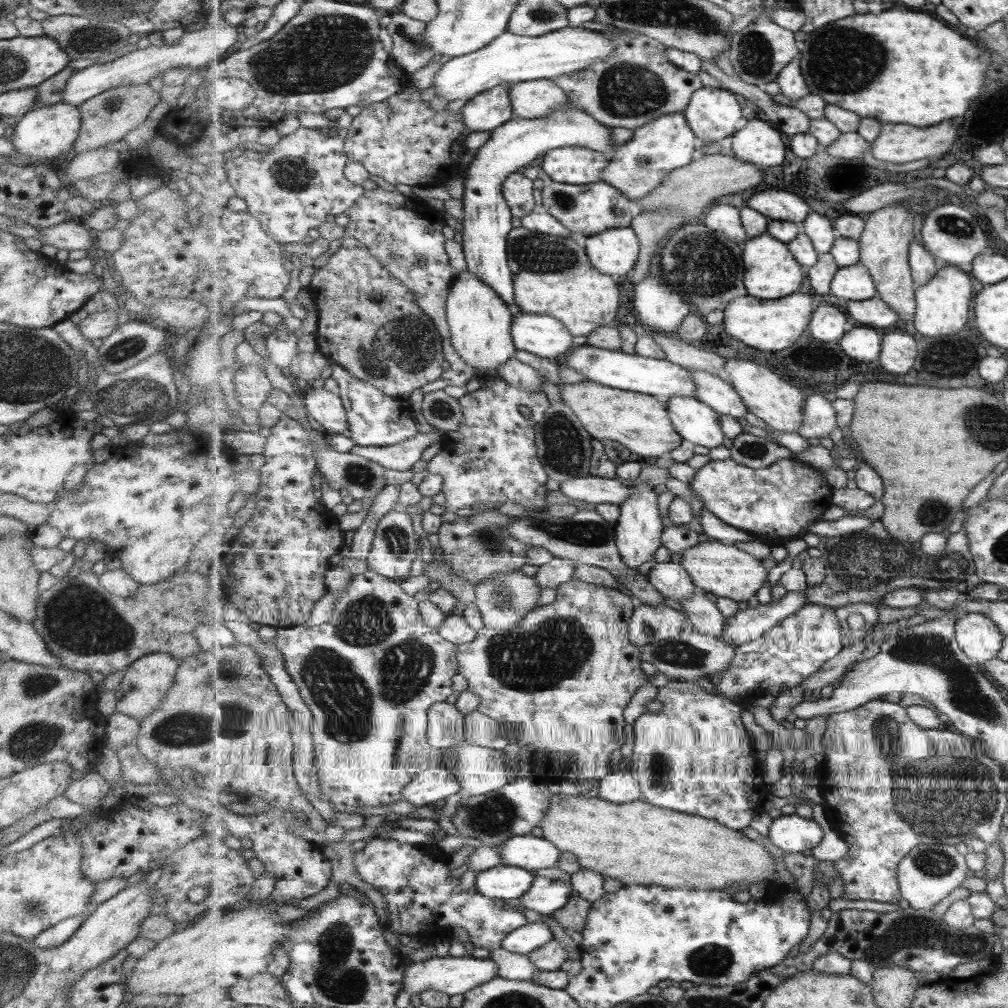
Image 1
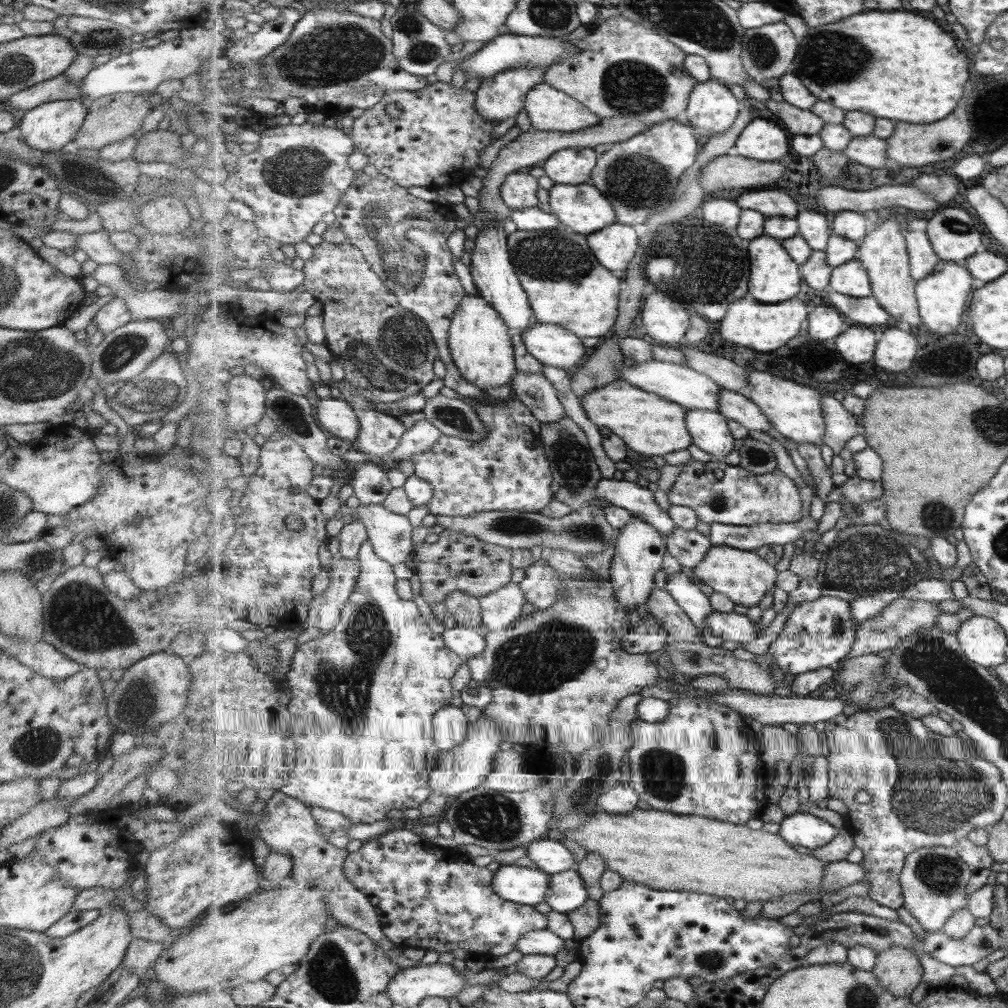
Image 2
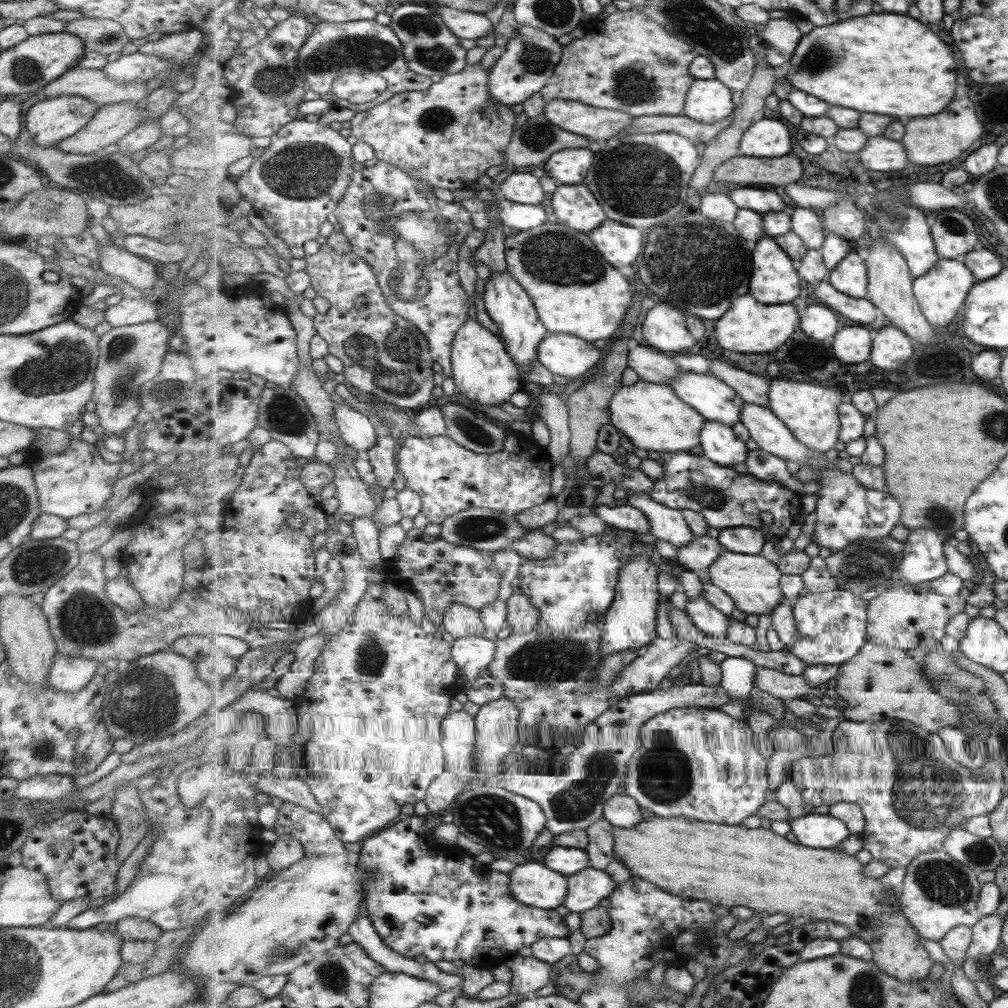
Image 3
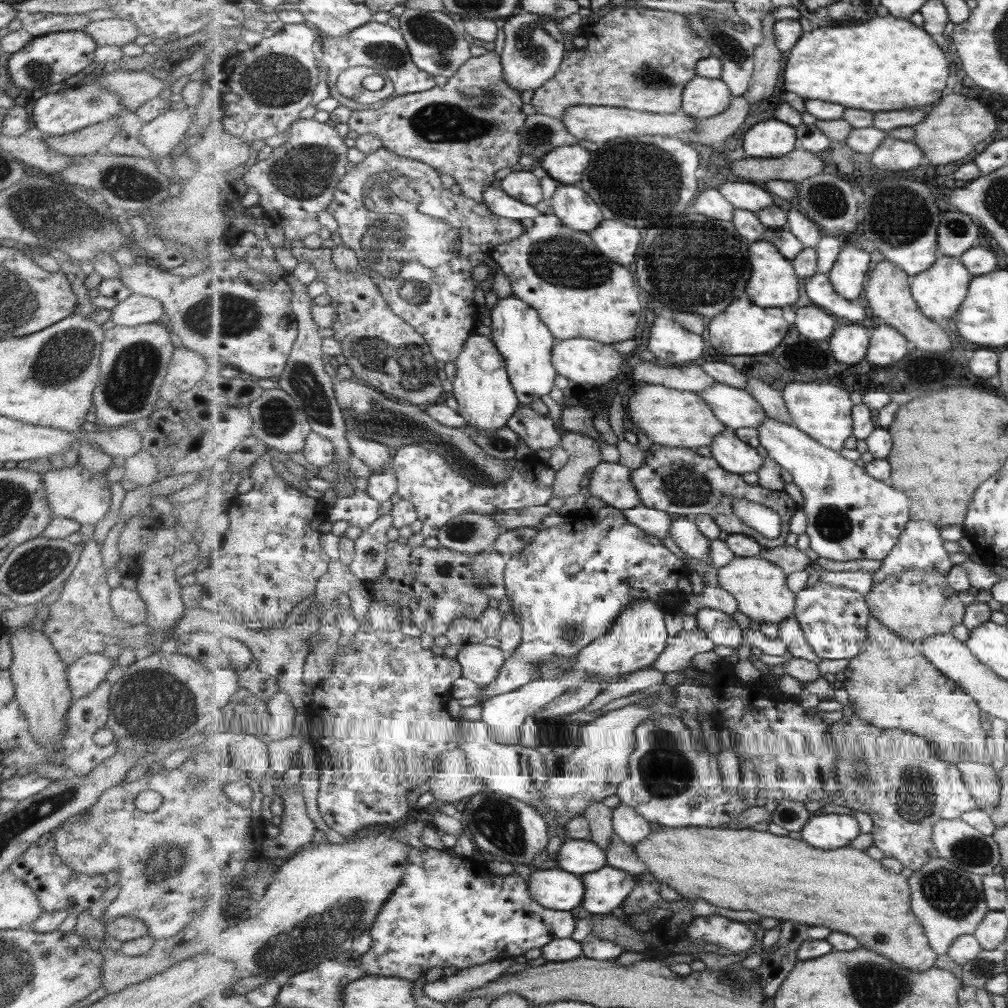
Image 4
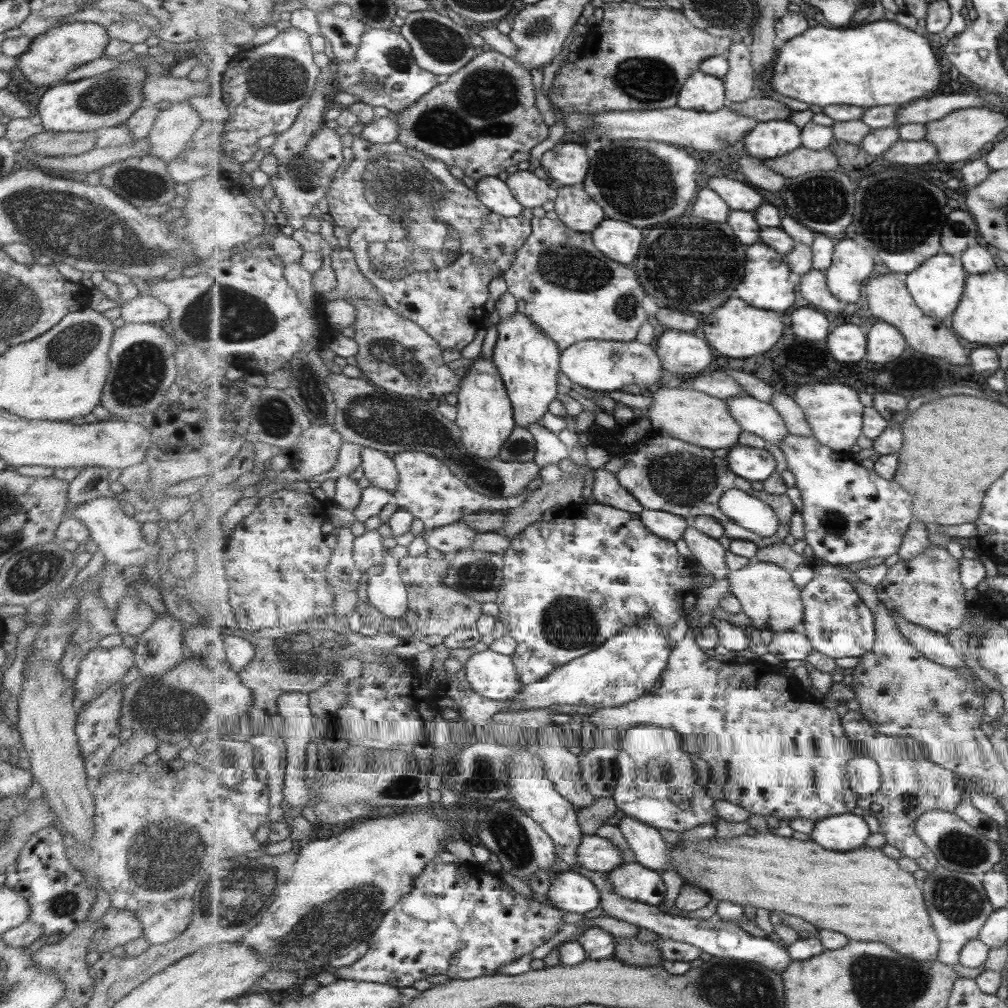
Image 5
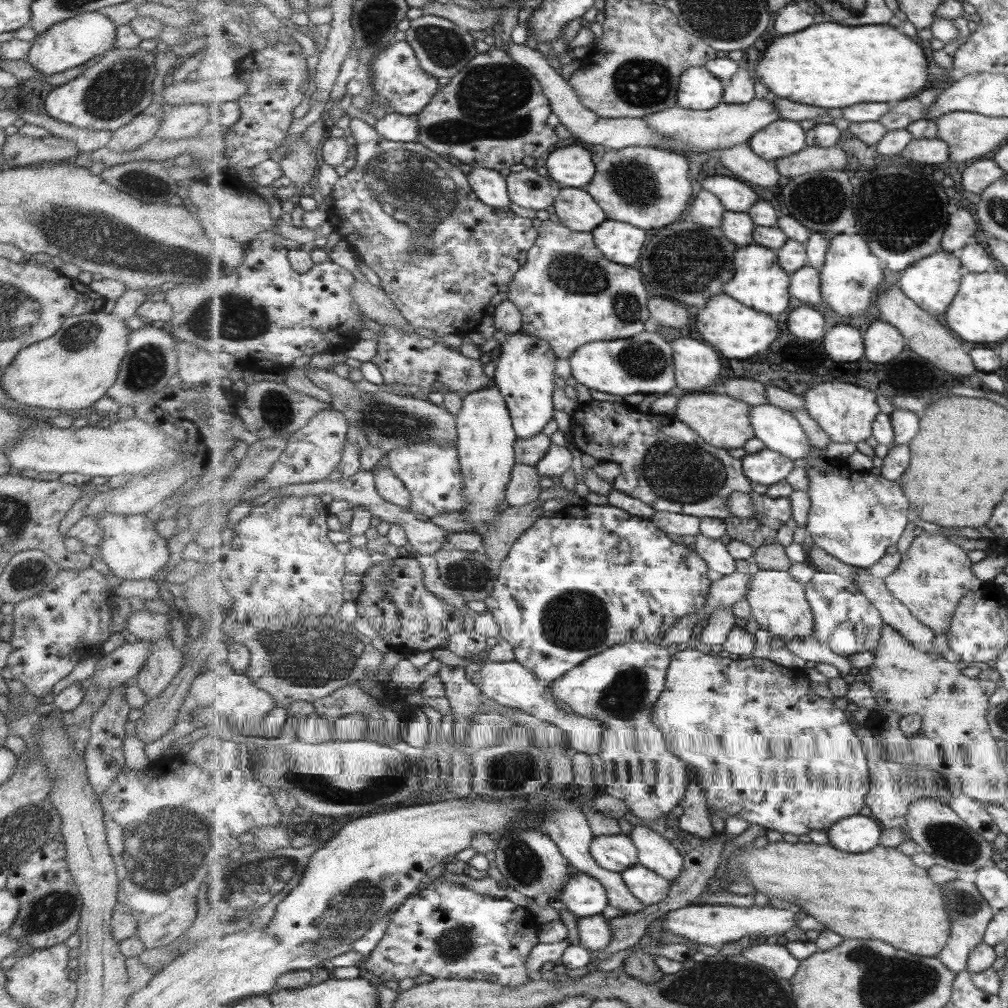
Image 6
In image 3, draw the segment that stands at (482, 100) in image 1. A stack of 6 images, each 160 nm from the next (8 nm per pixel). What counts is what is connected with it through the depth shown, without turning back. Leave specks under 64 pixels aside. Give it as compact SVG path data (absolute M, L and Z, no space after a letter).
M524 24L517 25L515 35L505 46L506 50L490 70L490 93L496 103L505 106L524 104L526 100L538 95L547 86L549 79L554 75L557 65L562 59L563 45L557 42L557 37L539 30L538 28L525 27Z

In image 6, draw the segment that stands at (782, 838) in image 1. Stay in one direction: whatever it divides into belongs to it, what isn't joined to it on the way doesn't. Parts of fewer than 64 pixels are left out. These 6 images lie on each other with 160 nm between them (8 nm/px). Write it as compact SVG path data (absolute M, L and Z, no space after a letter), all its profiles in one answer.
M856 814L835 822L827 834L835 848L863 854L880 845L882 829L883 826L873 816Z

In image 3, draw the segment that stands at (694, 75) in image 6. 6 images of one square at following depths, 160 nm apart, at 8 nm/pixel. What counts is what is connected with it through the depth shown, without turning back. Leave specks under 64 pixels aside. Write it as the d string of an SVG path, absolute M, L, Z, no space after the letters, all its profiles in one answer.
M696 79L689 91L684 114L701 122L721 122L734 114L733 91L722 81Z

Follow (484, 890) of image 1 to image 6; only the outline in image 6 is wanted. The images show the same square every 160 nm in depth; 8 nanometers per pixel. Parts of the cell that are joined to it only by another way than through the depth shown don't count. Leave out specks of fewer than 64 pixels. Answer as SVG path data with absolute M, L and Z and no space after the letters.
M574 872L559 900L576 917L595 916L610 905L607 893L605 886L594 876Z

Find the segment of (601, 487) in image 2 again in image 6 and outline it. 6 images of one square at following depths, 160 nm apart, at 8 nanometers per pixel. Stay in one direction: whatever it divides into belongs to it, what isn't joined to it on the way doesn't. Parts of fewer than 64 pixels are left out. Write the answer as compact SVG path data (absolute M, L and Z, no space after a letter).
M703 533L696 536L693 547L707 562L709 569L730 575L737 571L736 558L729 552L728 545L719 539L706 537Z

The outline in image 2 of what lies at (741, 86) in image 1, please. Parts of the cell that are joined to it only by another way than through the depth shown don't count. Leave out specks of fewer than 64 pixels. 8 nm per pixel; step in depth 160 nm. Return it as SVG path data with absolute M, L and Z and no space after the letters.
M769 99L764 102L766 108L783 121L789 133L793 136L804 134L813 136L819 134L826 122L811 109L801 110L787 101L775 102Z

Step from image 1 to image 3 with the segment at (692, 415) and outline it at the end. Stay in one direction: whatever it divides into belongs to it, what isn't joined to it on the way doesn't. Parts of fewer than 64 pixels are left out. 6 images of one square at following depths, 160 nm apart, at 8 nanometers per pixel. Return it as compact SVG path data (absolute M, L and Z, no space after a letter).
M707 421L700 437L704 456L716 464L732 468L733 465L747 462L748 449L745 441L735 434L731 425Z

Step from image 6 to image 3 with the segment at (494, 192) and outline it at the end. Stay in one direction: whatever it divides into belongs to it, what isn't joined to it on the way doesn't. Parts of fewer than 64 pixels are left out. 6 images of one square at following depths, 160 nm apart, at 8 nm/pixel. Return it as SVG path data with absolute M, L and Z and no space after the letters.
M505 198L499 201L499 214L504 225L518 229L520 232L538 228L548 222L543 206L518 204Z

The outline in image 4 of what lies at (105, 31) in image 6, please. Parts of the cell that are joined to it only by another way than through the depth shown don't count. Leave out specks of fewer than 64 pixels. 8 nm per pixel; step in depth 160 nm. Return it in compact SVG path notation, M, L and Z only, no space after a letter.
M82 30L50 32L32 37L23 48L11 53L7 60L7 72L12 84L25 90L41 89L49 91L51 85L67 80L83 70L94 60L95 41Z

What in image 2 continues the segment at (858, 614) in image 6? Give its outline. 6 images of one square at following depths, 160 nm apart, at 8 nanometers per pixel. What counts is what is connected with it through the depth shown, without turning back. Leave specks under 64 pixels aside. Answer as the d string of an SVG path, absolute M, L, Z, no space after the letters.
M821 594L819 600L804 602L792 610L784 622L782 631L766 652L771 662L763 660L761 655L755 662L765 671L779 667L783 674L791 673L795 676L815 672L821 668L836 668L851 655L859 626L855 622L851 603L835 596Z

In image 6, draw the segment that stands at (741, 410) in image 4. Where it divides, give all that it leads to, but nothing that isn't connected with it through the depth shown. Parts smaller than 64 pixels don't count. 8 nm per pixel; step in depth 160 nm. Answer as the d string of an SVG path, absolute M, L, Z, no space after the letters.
M762 404L750 408L751 424L755 431L755 437L760 438L766 444L768 449L779 452L791 460L804 458L813 448L809 437L804 431L804 426L793 416L791 411L773 406L772 404Z

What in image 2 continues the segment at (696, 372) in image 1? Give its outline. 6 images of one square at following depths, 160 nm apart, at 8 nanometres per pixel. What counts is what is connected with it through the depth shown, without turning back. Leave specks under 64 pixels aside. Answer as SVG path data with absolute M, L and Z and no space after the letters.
M721 389L718 411L728 420L736 420L751 430L767 432L767 428L774 428L767 416L761 412L761 408L745 392L738 393L731 389Z

